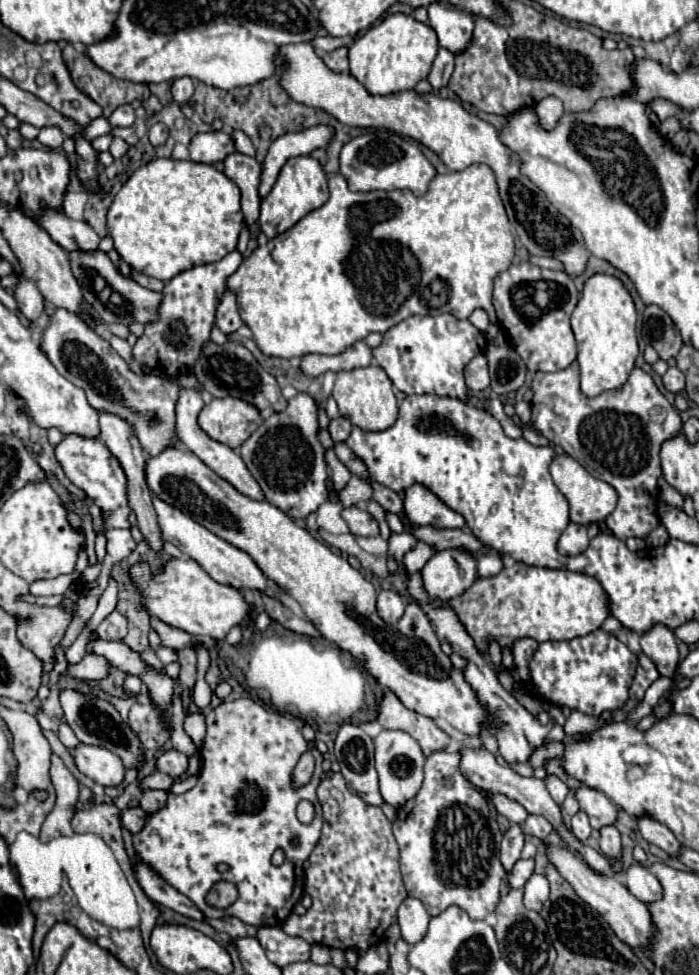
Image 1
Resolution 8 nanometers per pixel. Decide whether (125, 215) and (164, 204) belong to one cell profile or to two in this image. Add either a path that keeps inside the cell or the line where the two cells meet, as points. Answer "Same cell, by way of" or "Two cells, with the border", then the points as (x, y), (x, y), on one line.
Same cell, by way of (146, 218)

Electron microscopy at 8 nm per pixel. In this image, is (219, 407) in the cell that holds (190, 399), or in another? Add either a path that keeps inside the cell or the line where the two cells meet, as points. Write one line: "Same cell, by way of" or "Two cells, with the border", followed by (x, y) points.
Two cells, with the border (207, 402), (198, 418), (200, 428), (210, 438), (239, 451)

